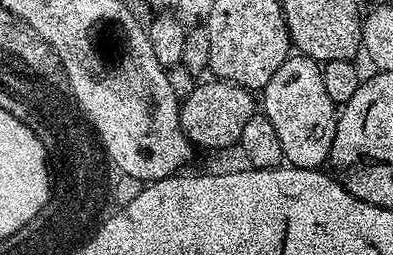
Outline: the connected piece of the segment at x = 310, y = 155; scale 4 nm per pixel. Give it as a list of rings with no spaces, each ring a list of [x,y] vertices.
[[[292,54],[261,89],[262,115],[273,122],[277,138],[281,141],[283,159],[295,170],[319,170],[331,158],[337,106],[325,91],[325,82],[321,82],[322,73],[320,61]]]

